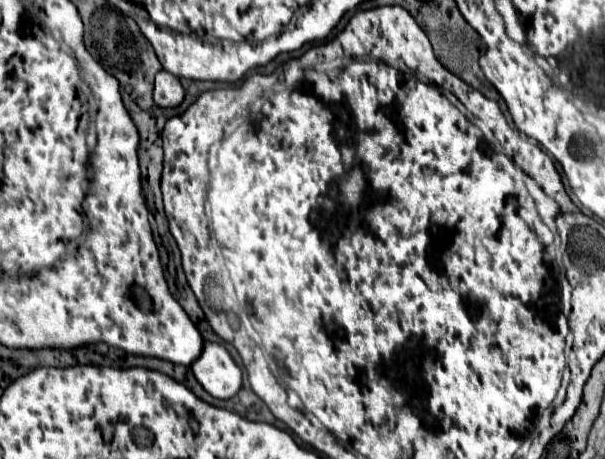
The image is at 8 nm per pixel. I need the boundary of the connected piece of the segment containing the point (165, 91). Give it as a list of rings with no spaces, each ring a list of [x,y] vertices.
[[[161,70],[155,74],[153,98],[155,98],[155,104],[159,104],[161,108],[171,108],[171,106],[179,106],[183,102],[185,90],[177,76]]]

